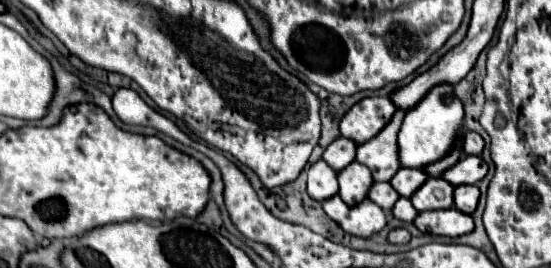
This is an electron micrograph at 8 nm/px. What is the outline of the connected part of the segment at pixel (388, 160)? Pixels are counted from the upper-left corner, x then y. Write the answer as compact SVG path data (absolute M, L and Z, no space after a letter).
M396 111L390 123L374 139L358 145L356 149L356 161L372 171L374 181L390 181L400 169L396 135L400 131L402 119L404 119L404 111Z

